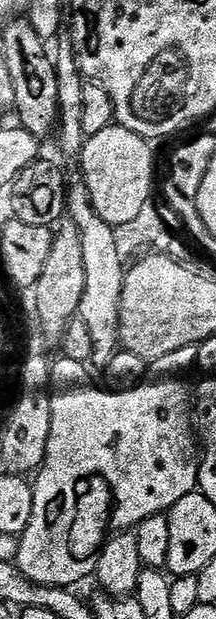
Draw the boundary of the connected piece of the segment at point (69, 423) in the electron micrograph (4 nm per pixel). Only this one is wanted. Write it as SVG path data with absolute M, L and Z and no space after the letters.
M189 345L188 347L180 347L180 351L172 351L172 355L164 355L160 358L159 361L153 362L149 366L148 376L145 381L140 382L136 387L132 387L131 389L119 389L117 391L111 391L109 388L101 387L102 389L97 389L96 386L90 385L90 381L86 378L86 368L87 366L83 364L83 362L77 361L76 359L68 359L67 357L59 356L57 358L58 362L55 360L53 364L50 366L50 387L53 392L50 394L50 402L52 403L52 435L48 435L48 451L46 452L46 458L44 459L44 463L42 464L42 468L37 470L36 476L33 478L32 486L34 491L34 502L32 503L32 519L31 522L28 523L28 527L23 531L20 536L20 540L18 542L18 553L16 558L16 564L28 579L32 581L32 583L38 583L40 585L61 585L63 587L74 587L77 586L77 581L82 581L86 576L93 574L98 567L98 554L102 551L102 546L106 544L108 538L116 533L124 533L130 530L133 530L137 525L143 521L144 519L148 519L152 515L156 515L157 513L166 513L170 510L170 508L176 503L180 503L180 499L184 499L184 495L188 495L189 493L195 492L198 489L198 467L200 464L200 453L196 448L196 433L192 428L192 393L186 390L186 385L181 381L178 376L181 375L185 369L193 370L195 368L197 359L198 359L198 351L199 346Z

